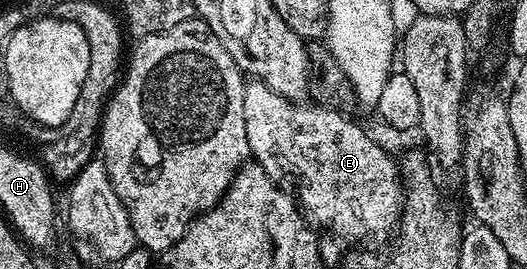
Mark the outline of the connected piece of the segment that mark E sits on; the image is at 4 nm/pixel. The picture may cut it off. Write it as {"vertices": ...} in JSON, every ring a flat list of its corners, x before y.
{"vertices":[[251,79,243,87,245,107,245,135,249,139,251,157,270,177,278,182,295,184,297,204,306,220,320,230,332,229,339,237,351,243,383,241,392,236,403,212,405,186,399,176,396,158,390,157,361,126,350,121,350,116,337,109,324,109,314,103,290,101,265,83]]}

